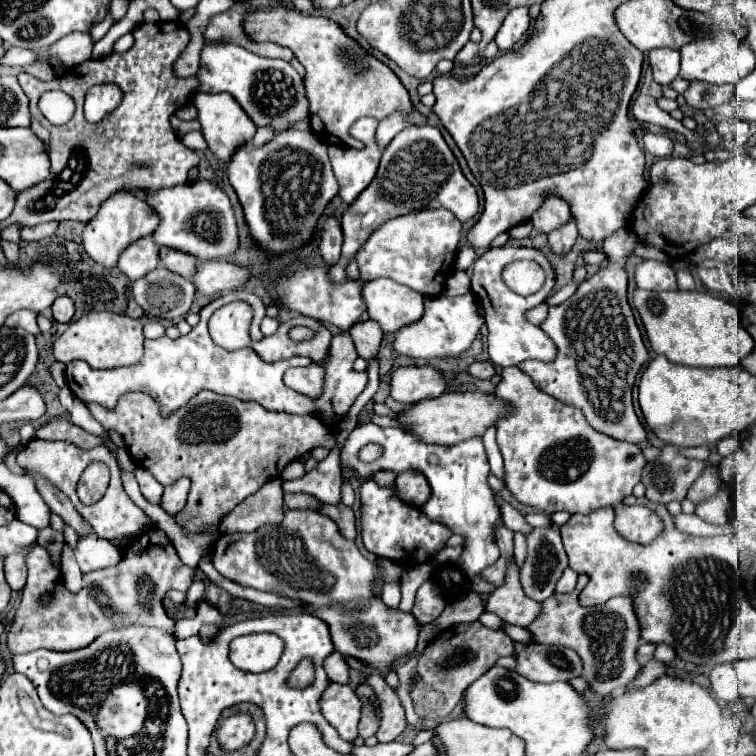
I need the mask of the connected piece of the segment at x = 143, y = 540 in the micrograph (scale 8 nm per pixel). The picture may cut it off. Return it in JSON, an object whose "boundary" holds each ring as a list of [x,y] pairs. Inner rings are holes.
{"boundary":[[[156,527],[145,530],[135,542],[131,542],[121,552],[117,566],[83,574],[83,588],[77,594],[71,594],[63,586],[61,568],[51,560],[47,548],[35,546],[27,556],[27,568],[27,586],[7,634],[7,644],[13,654],[25,654],[39,648],[75,650],[87,646],[95,636],[107,630],[107,618],[147,618],[147,622],[155,622],[155,628],[173,632],[175,622],[165,614],[161,600],[167,590],[187,592],[197,572],[197,568],[187,568],[179,560],[173,542]],[[43,594],[51,596],[47,606],[41,606],[37,600]]]}

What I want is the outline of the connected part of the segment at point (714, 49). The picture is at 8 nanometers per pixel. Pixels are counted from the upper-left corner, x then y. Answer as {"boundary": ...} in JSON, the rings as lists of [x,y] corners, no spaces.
{"boundary":[[[719,32],[707,42],[691,42],[681,50],[681,72],[679,76],[687,82],[707,82],[707,84],[735,84],[751,70],[755,70],[755,54],[751,48],[743,46],[735,34]]]}

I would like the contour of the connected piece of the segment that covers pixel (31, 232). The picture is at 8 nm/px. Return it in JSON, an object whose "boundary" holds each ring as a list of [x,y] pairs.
{"boundary":[[[51,222],[51,224],[39,224],[33,228],[21,228],[21,238],[23,240],[41,240],[41,238],[49,238],[55,234],[59,222]]]}

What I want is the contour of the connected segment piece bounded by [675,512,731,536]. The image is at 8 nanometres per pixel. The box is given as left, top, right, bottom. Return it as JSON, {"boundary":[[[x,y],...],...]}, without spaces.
{"boundary":[[[677,514],[675,516],[675,528],[683,530],[685,534],[695,534],[695,536],[717,536],[717,534],[727,534],[731,524],[727,526],[711,526],[707,522],[703,522],[699,516],[695,514]]]}

